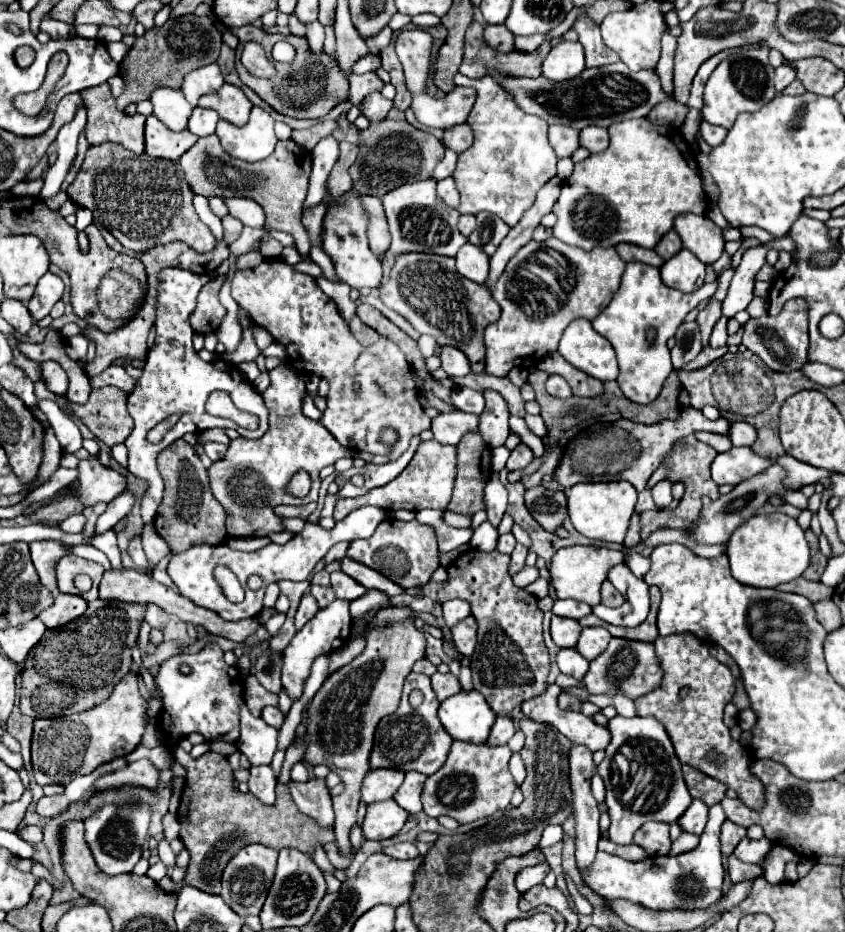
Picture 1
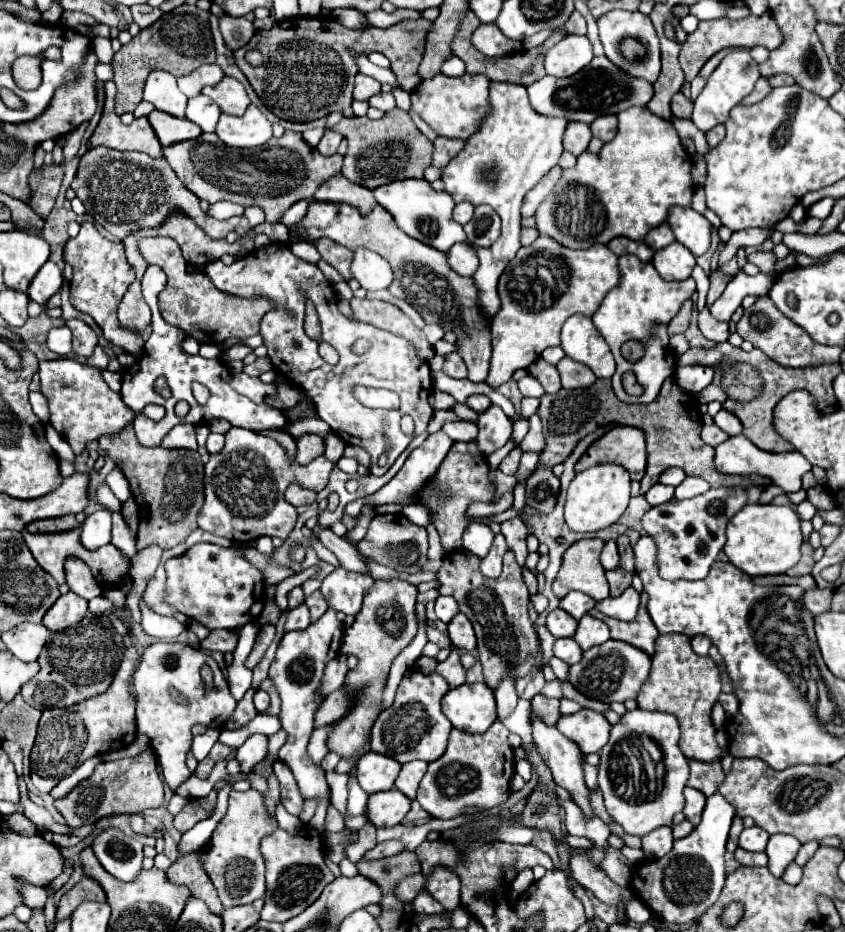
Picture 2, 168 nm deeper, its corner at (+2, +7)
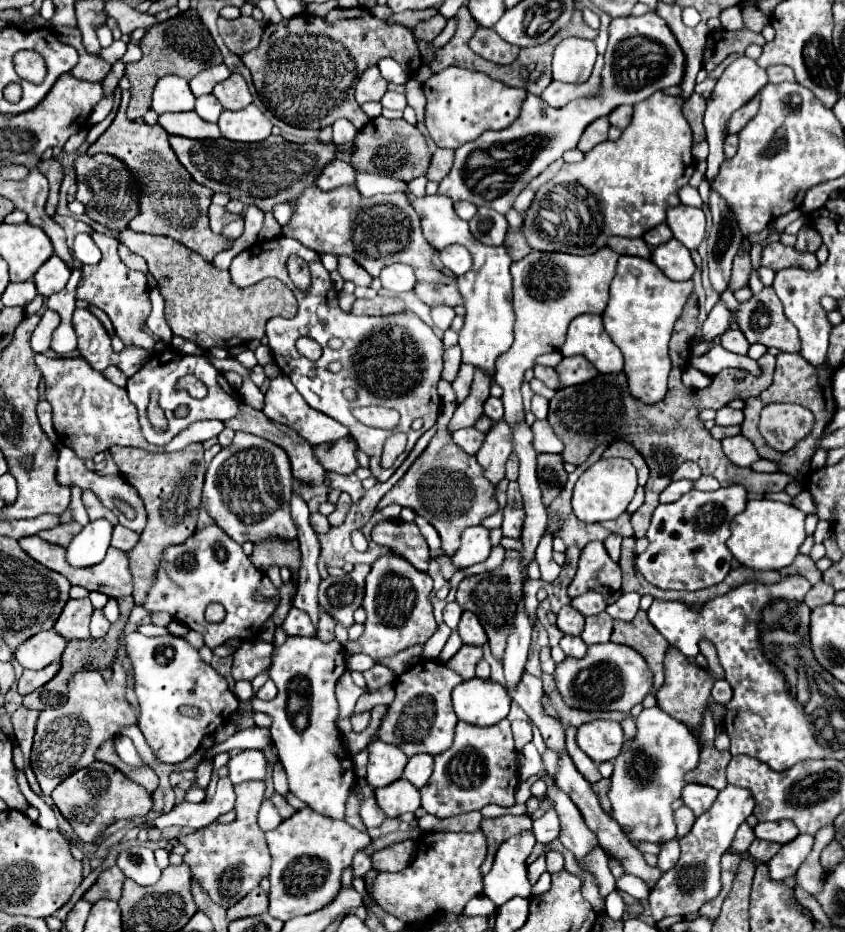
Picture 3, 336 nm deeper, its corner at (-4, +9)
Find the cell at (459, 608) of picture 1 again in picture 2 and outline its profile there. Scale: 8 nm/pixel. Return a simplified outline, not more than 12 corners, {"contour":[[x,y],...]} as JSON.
{"contour":[[454,597],[436,599],[436,617],[448,623],[458,613]]}

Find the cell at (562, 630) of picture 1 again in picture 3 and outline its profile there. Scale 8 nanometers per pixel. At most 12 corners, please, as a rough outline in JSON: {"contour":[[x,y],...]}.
{"contour":[[574,607],[560,609],[556,625],[564,635],[580,635],[584,617]]}

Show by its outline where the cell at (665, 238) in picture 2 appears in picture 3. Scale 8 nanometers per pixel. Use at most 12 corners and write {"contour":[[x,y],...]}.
{"contour":[[666,223],[644,233],[650,247],[670,241],[672,231]]}

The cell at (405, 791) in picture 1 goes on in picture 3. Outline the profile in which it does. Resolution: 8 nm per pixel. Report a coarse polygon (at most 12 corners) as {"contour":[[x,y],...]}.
{"contour":[[428,753],[408,759],[402,777],[422,789],[434,769]]}

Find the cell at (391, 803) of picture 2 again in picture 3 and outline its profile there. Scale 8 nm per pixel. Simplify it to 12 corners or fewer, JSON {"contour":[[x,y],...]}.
{"contour":[[406,779],[376,789],[386,817],[414,813],[420,791]]}

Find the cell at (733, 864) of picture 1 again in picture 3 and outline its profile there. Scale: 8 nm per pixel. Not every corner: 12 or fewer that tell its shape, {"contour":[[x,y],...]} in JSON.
{"contour":[[758,839],[748,853],[758,863],[768,861],[778,853],[778,843]]}

